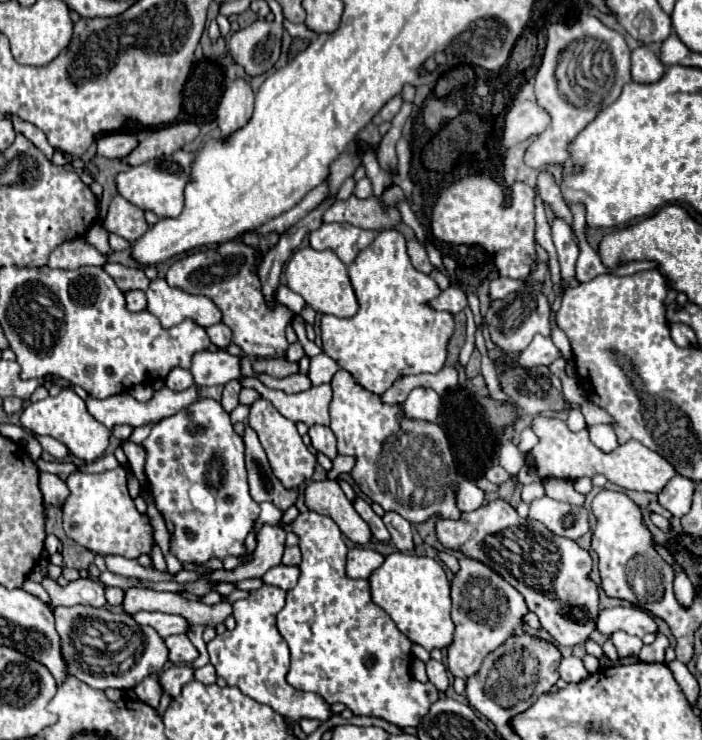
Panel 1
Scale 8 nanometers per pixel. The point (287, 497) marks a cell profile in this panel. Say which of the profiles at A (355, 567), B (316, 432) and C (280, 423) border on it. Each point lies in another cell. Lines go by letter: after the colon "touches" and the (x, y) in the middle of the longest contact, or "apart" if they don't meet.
A: apart
B: apart
C: touches (267, 458)

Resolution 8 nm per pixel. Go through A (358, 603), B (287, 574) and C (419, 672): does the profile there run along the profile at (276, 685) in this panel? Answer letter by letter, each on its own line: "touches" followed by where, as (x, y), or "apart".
A: touches (290, 658)
B: touches (276, 586)
C: apart

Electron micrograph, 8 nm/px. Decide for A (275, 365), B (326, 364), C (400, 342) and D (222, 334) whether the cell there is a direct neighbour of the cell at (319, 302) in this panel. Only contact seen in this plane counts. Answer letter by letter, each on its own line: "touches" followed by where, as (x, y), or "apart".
A: apart
B: apart
C: touches (355, 296)
D: apart

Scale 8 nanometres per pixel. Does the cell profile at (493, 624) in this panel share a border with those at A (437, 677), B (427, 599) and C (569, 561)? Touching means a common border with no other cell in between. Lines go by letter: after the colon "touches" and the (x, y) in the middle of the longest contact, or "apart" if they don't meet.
A: touches (447, 669)
B: touches (450, 616)
C: touches (502, 577)

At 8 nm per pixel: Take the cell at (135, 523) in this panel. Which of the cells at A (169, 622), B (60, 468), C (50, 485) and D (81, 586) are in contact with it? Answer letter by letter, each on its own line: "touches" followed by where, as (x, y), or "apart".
A: apart
B: touches (70, 472)
C: touches (68, 494)
D: apart

